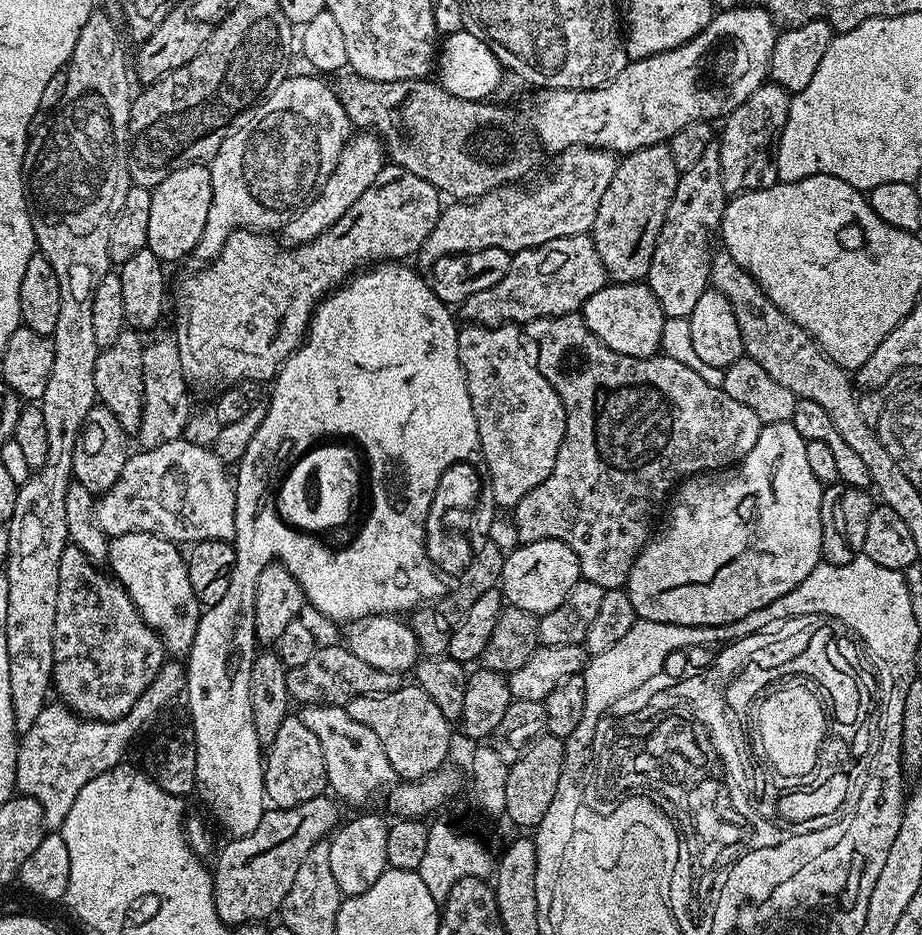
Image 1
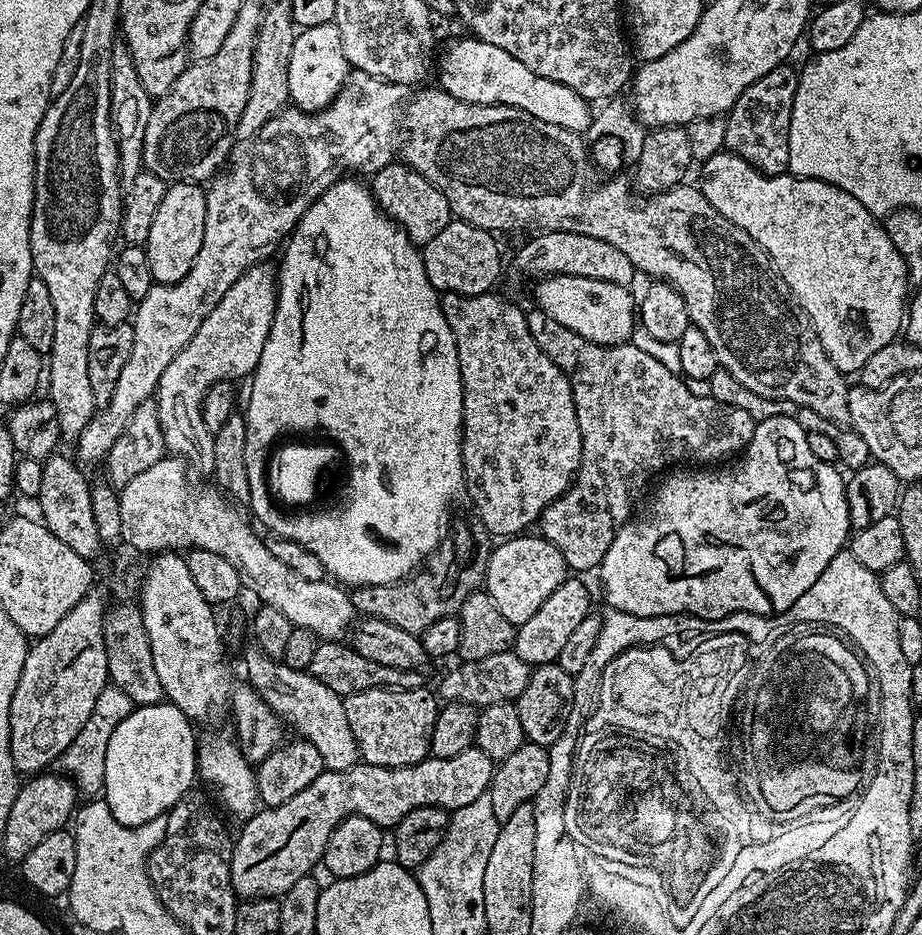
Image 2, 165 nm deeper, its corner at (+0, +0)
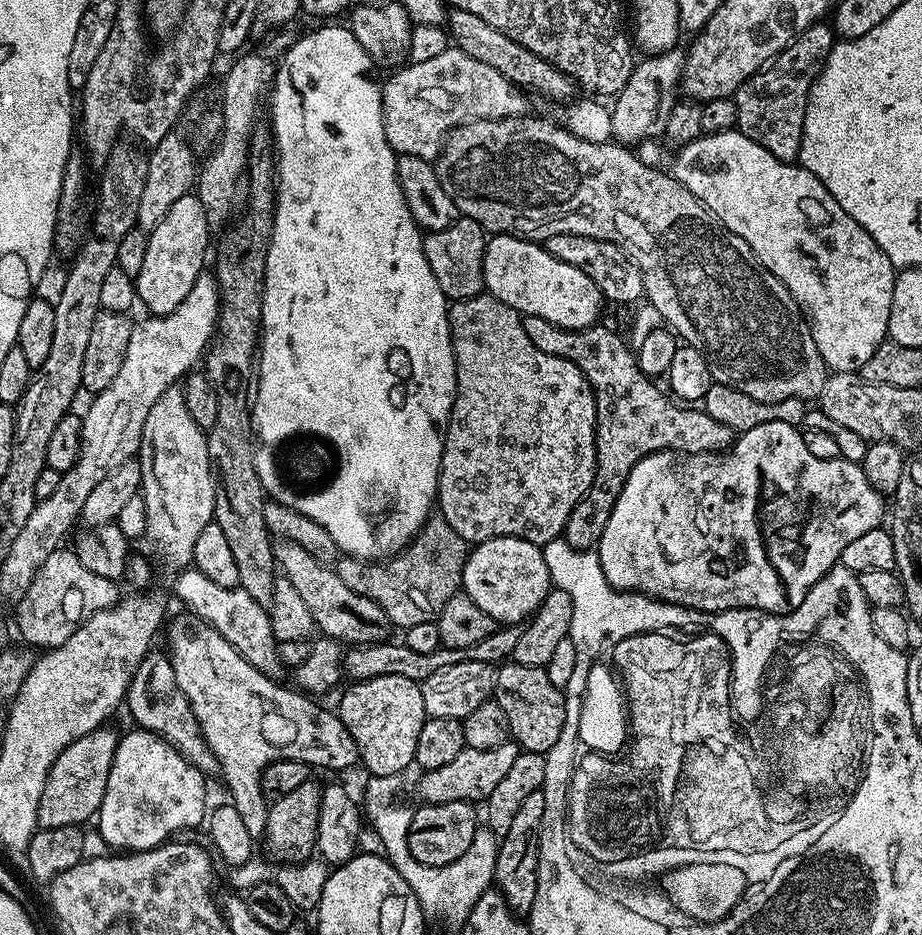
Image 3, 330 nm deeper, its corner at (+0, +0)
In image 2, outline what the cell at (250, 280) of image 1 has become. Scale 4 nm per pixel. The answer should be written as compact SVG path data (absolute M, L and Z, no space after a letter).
M393 162L387 164L381 172L371 177L370 191L376 200L376 207L391 216L401 228L407 231L413 244L423 246L434 238L453 219L450 206L442 194L442 190L435 188L422 174L414 171L409 164Z

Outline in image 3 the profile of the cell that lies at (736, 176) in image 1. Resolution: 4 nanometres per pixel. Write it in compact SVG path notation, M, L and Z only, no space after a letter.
M813 22L787 48L782 49L771 63L753 74L734 94L738 110L736 128L739 132L758 142L758 146L770 150L774 158L795 161L800 155L808 92L833 43L833 29L829 25L827 28L824 22Z

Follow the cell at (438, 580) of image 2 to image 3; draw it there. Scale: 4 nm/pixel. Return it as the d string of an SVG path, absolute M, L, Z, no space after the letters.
M432 514L407 547L388 558L393 560L365 562L360 558L340 558L334 565L334 571L338 578L342 578L342 586L350 586L354 594L378 602L378 606L386 610L390 622L397 629L406 630L410 626L418 626L418 622L436 620L452 595L461 591L464 563L468 561L469 551L469 541L461 538L458 530L454 530L444 516Z

